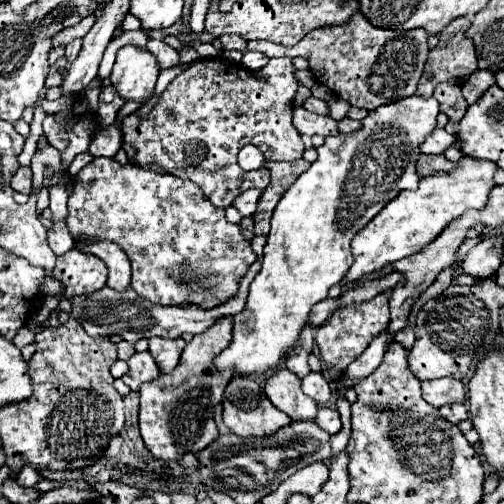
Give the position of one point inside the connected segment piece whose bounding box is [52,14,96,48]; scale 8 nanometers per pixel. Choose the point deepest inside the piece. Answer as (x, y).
(67, 35)

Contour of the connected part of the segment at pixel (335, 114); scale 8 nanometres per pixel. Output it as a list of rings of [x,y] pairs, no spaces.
[[[332,98],[328,102],[328,106],[330,106],[330,116],[334,120],[342,120],[346,116],[346,112],[350,110],[350,104],[346,100],[342,100],[342,98]]]

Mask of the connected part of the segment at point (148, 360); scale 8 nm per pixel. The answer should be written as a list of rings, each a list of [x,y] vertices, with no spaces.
[[[148,350],[132,354],[128,360],[128,366],[130,370],[122,376],[122,380],[130,386],[130,390],[138,390],[144,382],[156,380],[160,376],[160,370]]]

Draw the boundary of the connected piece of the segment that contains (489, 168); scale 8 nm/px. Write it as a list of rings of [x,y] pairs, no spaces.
[[[462,156],[458,162],[454,162],[450,172],[426,176],[420,180],[416,190],[404,190],[404,194],[398,194],[396,200],[388,202],[388,206],[384,206],[384,210],[380,210],[380,214],[352,238],[354,264],[346,272],[346,280],[356,282],[360,276],[378,272],[382,266],[422,250],[428,242],[436,240],[440,232],[460,214],[472,208],[480,210],[494,188],[496,170],[498,166],[494,162]]]

